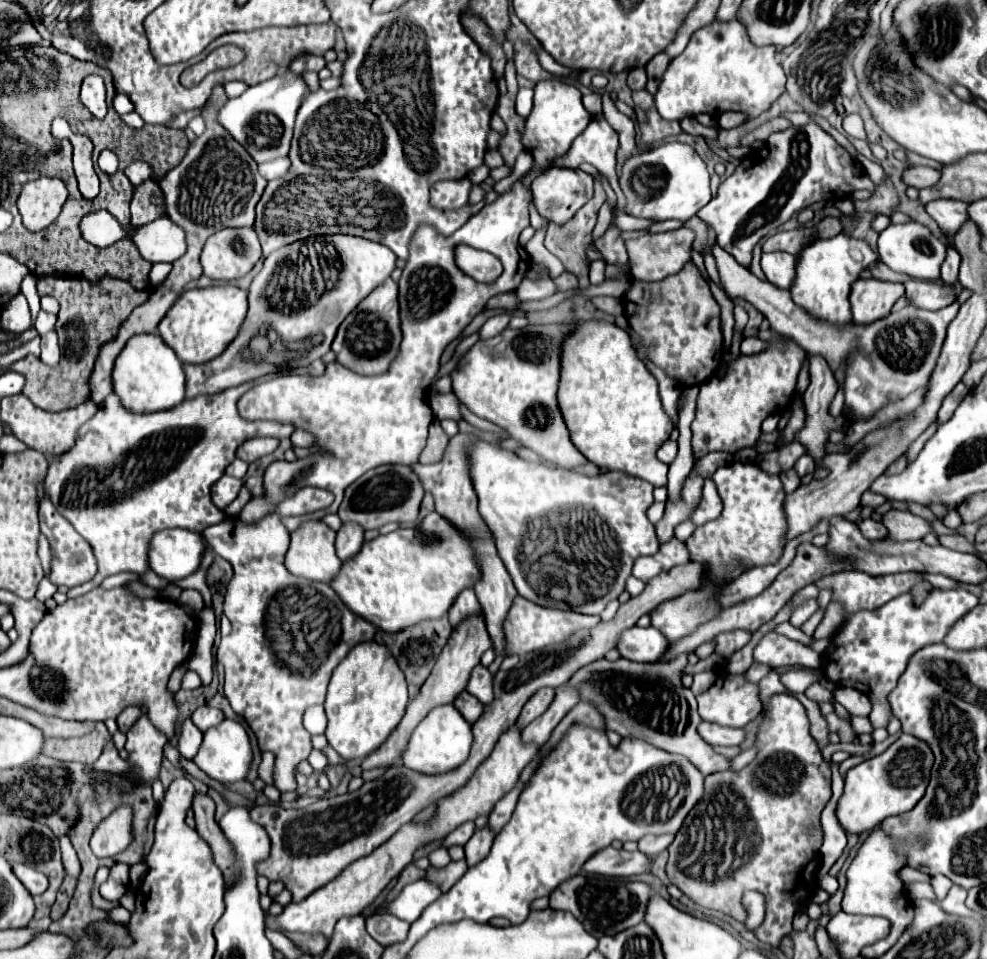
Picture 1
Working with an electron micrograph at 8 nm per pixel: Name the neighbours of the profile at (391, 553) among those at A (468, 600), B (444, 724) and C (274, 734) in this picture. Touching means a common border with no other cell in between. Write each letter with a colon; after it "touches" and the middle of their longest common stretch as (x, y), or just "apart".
A: touches (457, 596)
B: apart
C: touches (350, 609)

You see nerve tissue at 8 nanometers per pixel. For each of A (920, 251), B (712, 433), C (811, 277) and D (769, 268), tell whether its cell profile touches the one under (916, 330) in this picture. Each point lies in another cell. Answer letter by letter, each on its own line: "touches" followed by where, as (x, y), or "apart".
A: apart
B: touches (795, 343)
C: touches (813, 316)
D: touches (776, 285)

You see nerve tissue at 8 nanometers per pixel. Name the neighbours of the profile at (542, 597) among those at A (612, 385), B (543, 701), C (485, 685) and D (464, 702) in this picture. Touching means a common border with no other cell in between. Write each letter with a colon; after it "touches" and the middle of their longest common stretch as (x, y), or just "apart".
A: touches (633, 475)
B: apart
C: apart
D: apart

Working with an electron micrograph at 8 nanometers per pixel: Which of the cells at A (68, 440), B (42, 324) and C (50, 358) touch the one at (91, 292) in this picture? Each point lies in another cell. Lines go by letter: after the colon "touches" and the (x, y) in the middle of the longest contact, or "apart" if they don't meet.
A: touches (46, 409)
B: touches (55, 322)
C: touches (60, 353)

